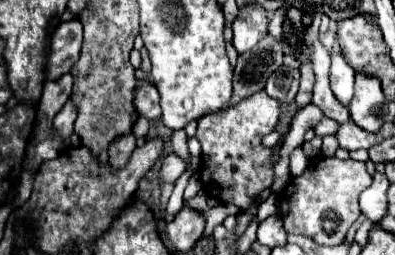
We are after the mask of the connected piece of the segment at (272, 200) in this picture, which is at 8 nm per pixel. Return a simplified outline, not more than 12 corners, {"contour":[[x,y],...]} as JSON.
{"contour":[[270,194],[258,208],[258,222],[278,214],[276,196]]}

